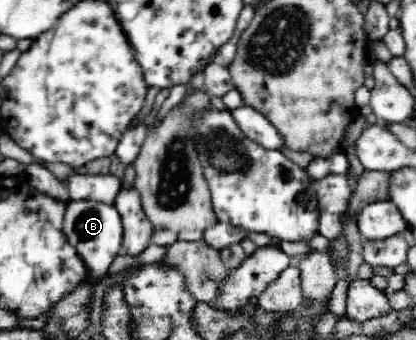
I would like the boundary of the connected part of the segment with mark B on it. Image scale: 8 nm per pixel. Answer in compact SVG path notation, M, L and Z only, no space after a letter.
M70 200L65 211L63 232L89 271L108 276L109 267L122 251L123 227L117 209L99 201Z

